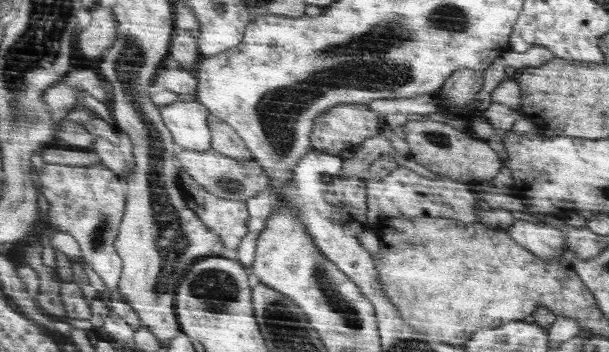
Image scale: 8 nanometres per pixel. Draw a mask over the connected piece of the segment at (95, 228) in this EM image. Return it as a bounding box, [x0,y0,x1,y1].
[37,163,128,293]

